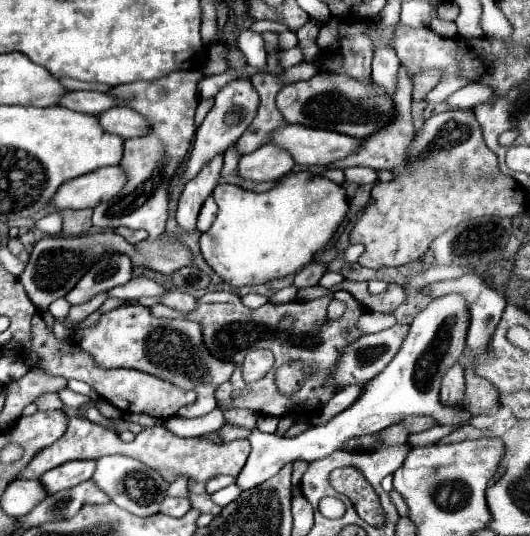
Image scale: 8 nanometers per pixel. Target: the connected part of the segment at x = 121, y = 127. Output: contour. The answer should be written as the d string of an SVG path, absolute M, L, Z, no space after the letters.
M111 107L97 115L99 125L105 133L119 135L123 139L131 139L135 135L147 133L147 121L129 107Z

